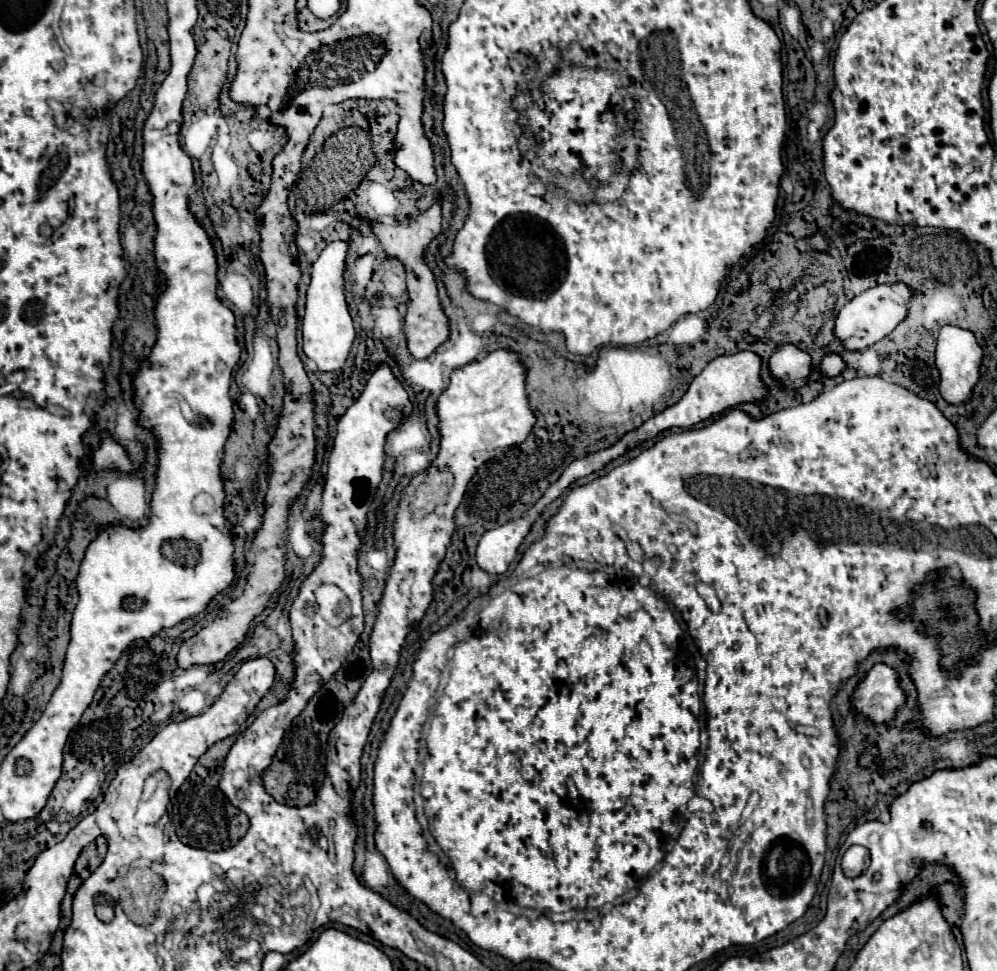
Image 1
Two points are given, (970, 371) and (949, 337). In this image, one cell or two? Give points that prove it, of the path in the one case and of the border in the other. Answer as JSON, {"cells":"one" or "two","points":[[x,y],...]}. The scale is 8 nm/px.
{"cells":"one","points":[[967,359]]}

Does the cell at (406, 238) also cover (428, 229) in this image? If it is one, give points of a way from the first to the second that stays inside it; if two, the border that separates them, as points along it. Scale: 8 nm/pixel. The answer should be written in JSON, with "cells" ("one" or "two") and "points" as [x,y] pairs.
{"cells":"one","points":[[418,242]]}

